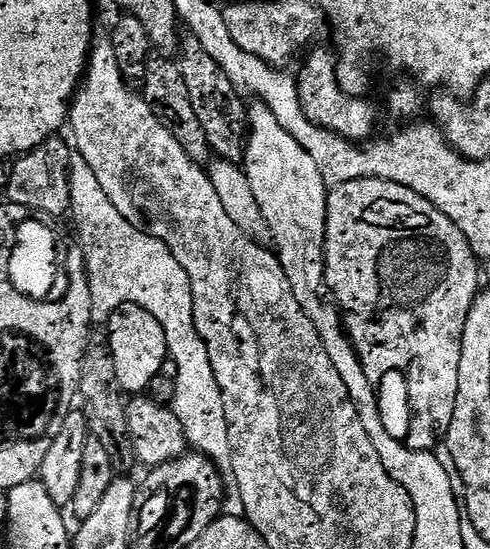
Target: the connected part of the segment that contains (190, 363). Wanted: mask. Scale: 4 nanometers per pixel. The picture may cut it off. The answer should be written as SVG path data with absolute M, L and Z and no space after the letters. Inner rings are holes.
M77 155L71 156L70 159L70 207L69 212L74 213L74 221L78 224L78 233L82 236L82 253L86 256L84 266L86 269L87 281L91 287L91 315L94 319L105 318L107 315L114 313L122 305L135 305L136 307L144 307L144 311L148 311L148 315L152 315L156 319L156 323L160 323L160 327L164 327L164 339L168 339L168 357L178 370L172 373L174 382L176 383L176 395L174 396L173 410L176 419L180 419L180 427L184 427L186 432L186 443L191 450L200 452L205 457L210 458L219 469L226 471L230 469L232 463L232 443L228 443L228 419L224 415L224 399L220 391L220 383L216 383L216 371L212 371L212 359L208 359L208 347L204 343L204 339L200 339L200 331L196 331L196 319L192 315L192 283L188 283L188 271L184 271L184 267L180 267L180 263L176 263L176 255L172 255L172 251L168 251L168 247L164 243L160 243L160 239L156 239L151 233L144 229L137 229L132 223L128 223L128 219L124 219L124 215L120 215L120 211L116 211L116 207L112 207L112 203L108 199L108 195L104 195L104 187L100 187L100 182L96 180L96 175L92 171L92 167L88 167L88 163L84 163L84 159Z

